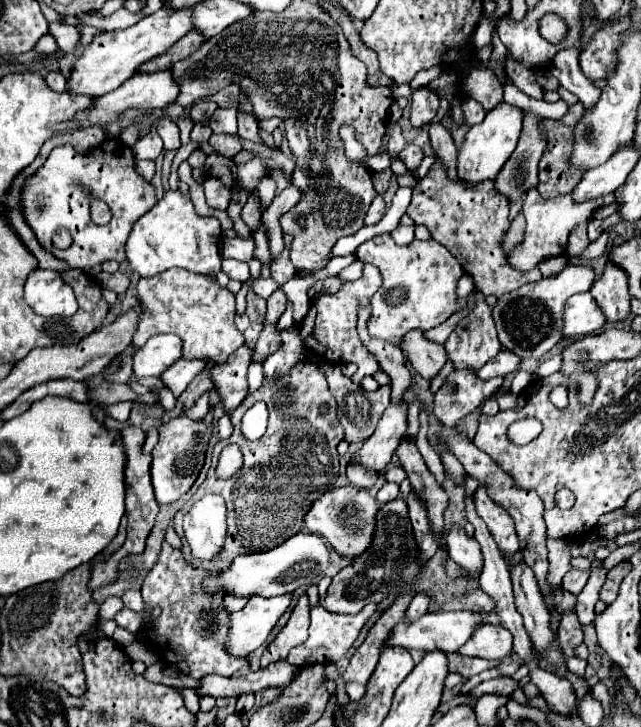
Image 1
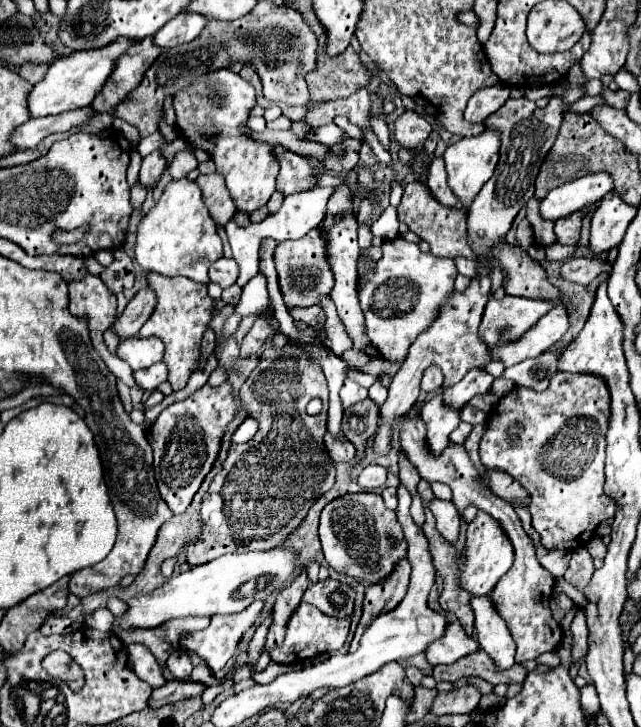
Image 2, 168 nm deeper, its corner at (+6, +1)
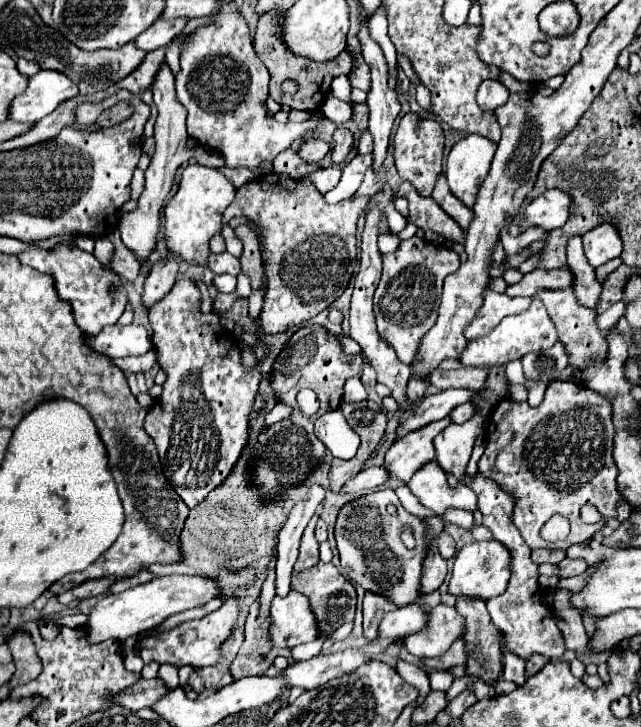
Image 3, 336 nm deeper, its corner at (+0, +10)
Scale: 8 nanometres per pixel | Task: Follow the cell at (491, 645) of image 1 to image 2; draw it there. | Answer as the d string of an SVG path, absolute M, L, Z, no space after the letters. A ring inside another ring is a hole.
M451 617L449 629L445 629L445 637L441 637L441 641L433 641L433 645L429 645L429 649L425 651L425 657L431 665L451 665L477 649L477 639L467 637L461 623L455 617Z

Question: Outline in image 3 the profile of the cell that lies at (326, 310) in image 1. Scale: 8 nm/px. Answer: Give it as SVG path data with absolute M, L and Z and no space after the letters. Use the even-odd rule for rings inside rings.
M353 378L345 382L345 392L343 392L343 402L363 402L367 400L367 390L361 384L359 378Z

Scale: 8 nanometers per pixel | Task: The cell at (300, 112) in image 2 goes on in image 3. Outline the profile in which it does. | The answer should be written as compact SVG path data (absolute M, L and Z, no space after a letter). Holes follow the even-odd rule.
M283 12L271 16L269 14L263 14L263 18L259 18L259 24L257 24L257 34L255 34L255 40L253 40L253 46L255 46L255 52L259 56L259 60L267 66L269 74L271 74L271 82L269 82L269 96L279 102L279 104L285 104L289 108L297 108L297 110L317 110L325 96L329 94L329 86L331 86L331 80L341 76L341 74L349 74L351 72L351 66L353 66L353 58L335 58L335 60L327 60L327 62L315 62L315 60L309 60L309 58L303 58L303 56L297 56L295 52L291 52L287 48L287 44L283 44L283 38L281 38L281 16ZM287 78L295 78L299 82L299 92L295 96L289 96L289 94L283 94L279 84Z

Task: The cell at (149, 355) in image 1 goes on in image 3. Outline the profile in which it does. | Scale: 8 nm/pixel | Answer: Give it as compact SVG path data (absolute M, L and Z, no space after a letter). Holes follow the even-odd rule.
M117 326L103 328L99 336L87 338L89 346L109 358L121 358L121 356L143 356L149 350L153 350L153 340L145 326Z

